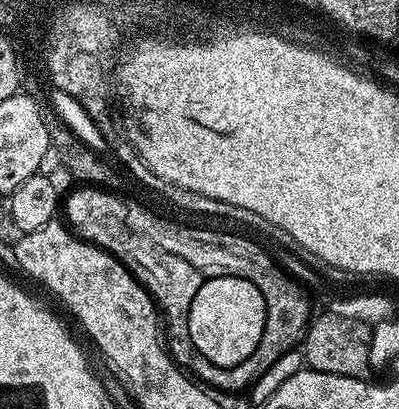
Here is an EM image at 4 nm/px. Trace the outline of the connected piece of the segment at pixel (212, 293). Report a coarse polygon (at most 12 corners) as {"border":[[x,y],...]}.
{"border":[[248,279],[204,280],[189,334],[212,362],[258,348],[266,301]]}

